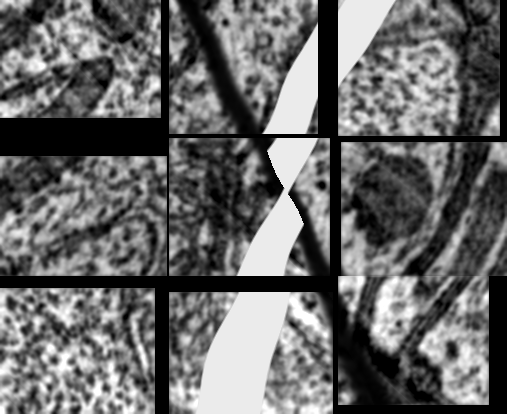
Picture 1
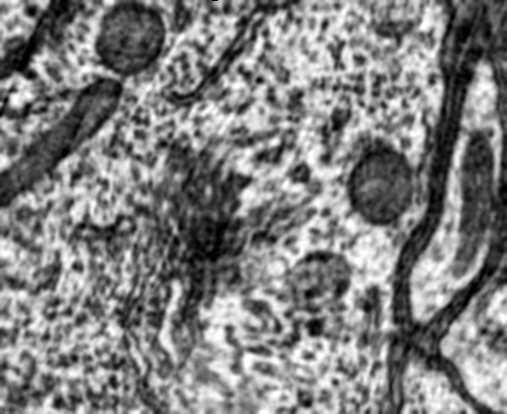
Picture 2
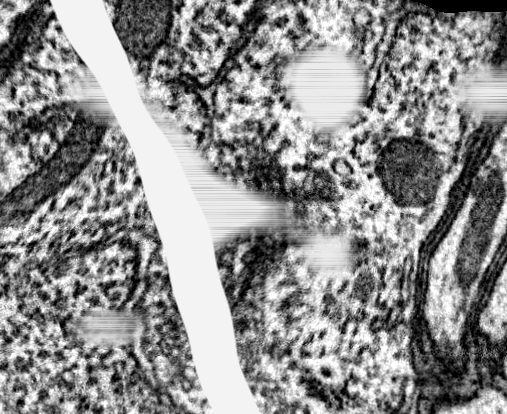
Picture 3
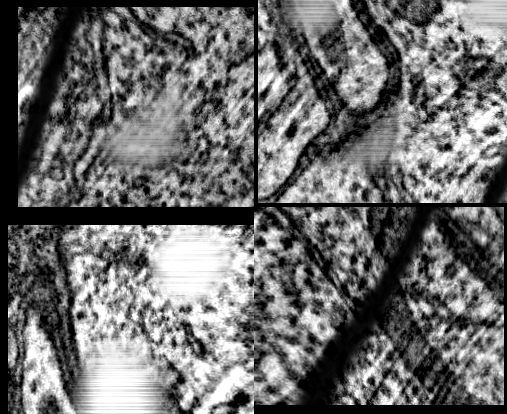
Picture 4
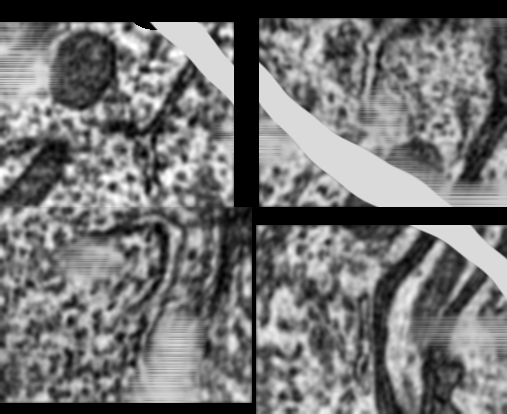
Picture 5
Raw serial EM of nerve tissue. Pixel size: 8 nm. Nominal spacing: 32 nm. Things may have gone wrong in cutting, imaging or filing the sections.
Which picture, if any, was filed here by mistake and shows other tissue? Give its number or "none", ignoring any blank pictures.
none

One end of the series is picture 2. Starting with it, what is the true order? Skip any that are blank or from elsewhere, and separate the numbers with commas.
2, 4, 1, 3, 5

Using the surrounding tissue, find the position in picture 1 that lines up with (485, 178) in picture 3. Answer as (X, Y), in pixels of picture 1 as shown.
(486, 191)

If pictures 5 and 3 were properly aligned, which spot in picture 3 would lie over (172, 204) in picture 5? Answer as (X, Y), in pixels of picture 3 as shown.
(221, 154)

